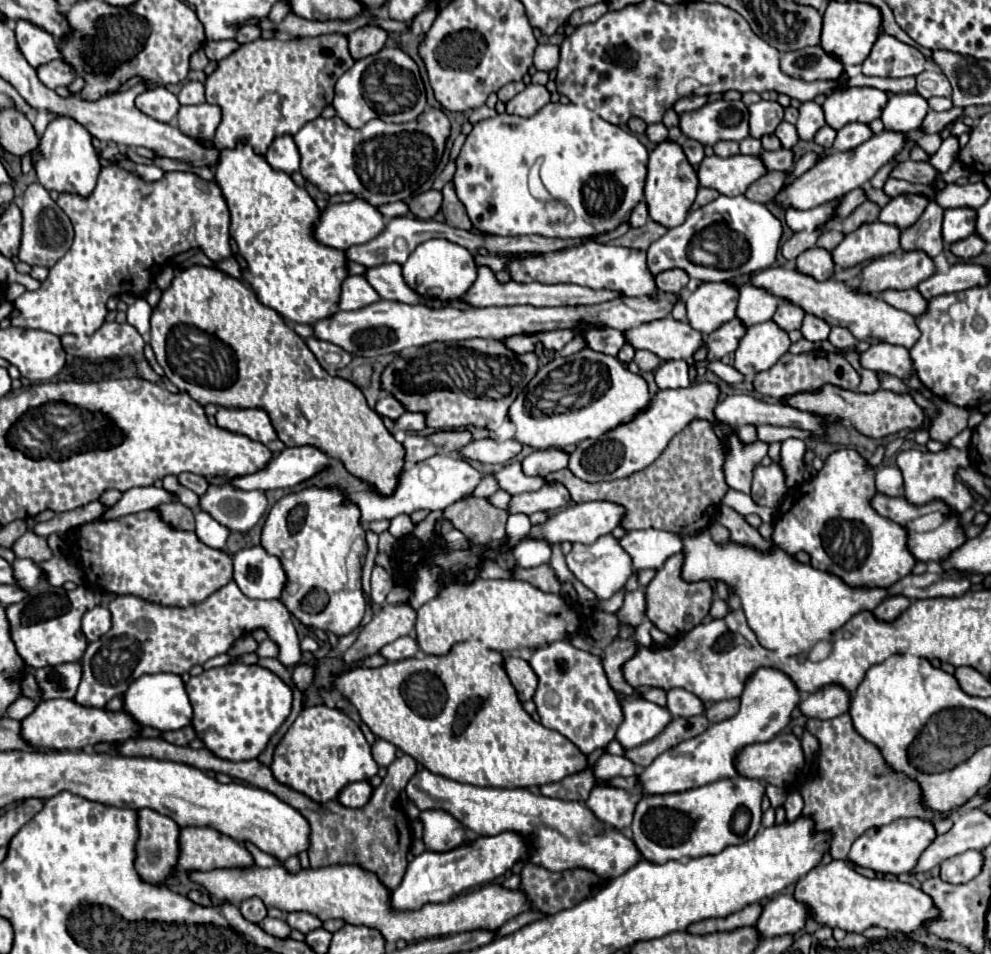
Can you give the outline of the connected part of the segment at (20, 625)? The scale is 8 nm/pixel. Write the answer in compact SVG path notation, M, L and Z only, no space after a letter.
M49 583L39 585L27 593L25 599L19 603L7 605L7 621L9 621L9 633L11 641L15 643L15 649L19 657L25 661L25 665L39 669L47 665L61 665L71 661L81 661L83 651L87 647L87 639L81 631L81 617L85 611L93 609L101 603L99 589L79 585L73 591L67 591L63 587L51 587Z

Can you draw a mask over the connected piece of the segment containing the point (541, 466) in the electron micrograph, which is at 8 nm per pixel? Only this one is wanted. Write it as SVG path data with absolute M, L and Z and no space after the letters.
M543 449L543 451L533 451L529 457L521 461L523 473L525 475L539 475L547 477L553 471L565 469L567 467L567 453L559 449Z

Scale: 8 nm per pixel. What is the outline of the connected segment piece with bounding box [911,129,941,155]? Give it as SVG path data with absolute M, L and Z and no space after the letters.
M919 129L917 131L911 131L911 139L917 141L929 155L935 155L937 149L939 149L939 145L941 145L939 135L927 135L927 133L919 131Z

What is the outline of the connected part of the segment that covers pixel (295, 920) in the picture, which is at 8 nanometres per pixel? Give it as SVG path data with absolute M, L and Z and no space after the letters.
M289 913L285 921L291 929L297 929L301 933L309 933L309 931L321 927L321 921L317 917L311 917L309 913Z

